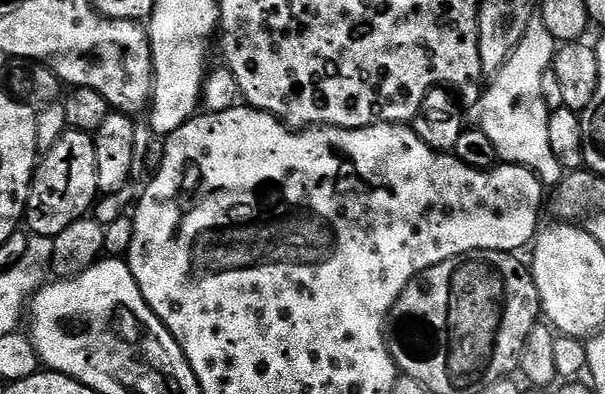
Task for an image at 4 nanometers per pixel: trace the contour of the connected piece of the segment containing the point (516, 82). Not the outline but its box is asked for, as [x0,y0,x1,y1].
[467,16,565,188]

